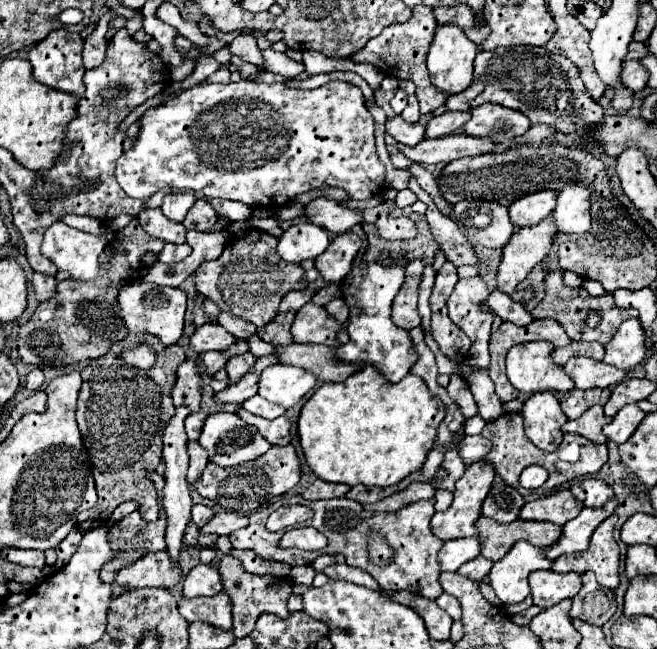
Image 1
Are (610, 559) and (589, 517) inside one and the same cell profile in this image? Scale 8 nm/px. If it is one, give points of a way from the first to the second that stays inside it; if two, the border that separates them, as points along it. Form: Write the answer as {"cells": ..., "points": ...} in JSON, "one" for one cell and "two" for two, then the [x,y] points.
{"cells":"two","points":[[554,560],[563,555],[579,554],[588,550],[592,534],[596,531],[596,528],[615,513]]}

